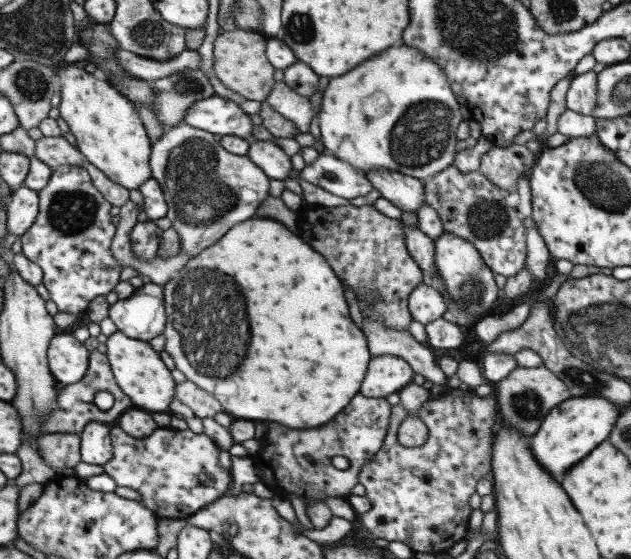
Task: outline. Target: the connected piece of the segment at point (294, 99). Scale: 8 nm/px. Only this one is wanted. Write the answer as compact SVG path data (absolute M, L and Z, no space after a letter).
M275 82L265 104L296 126L296 135L309 132L309 124L316 116L314 104L305 96L295 93L285 82Z

